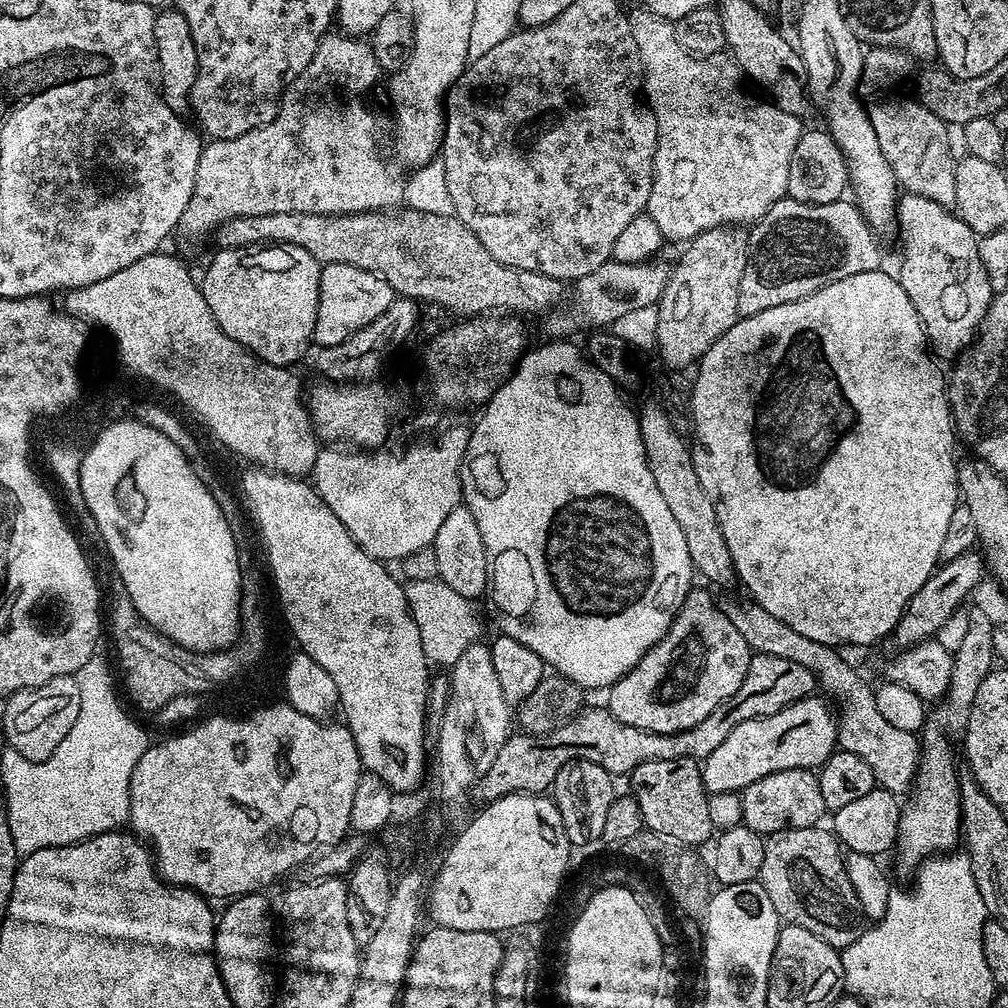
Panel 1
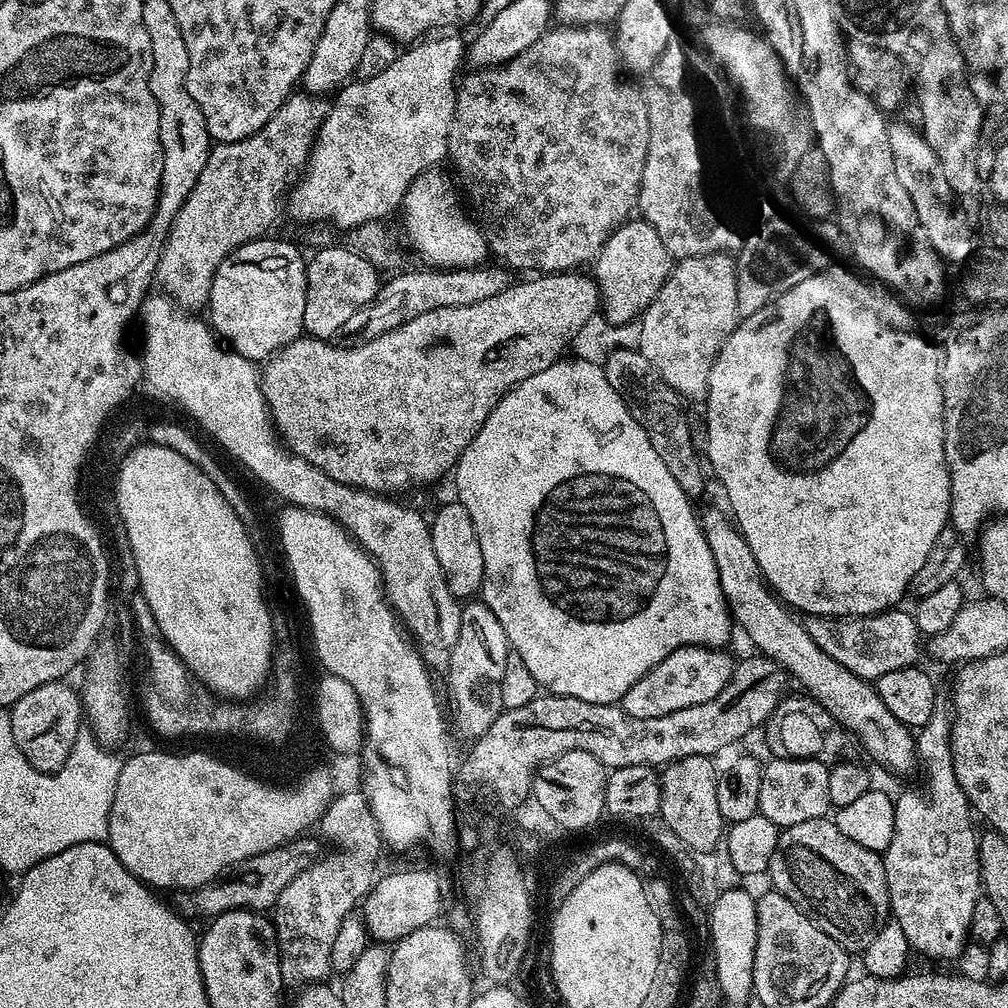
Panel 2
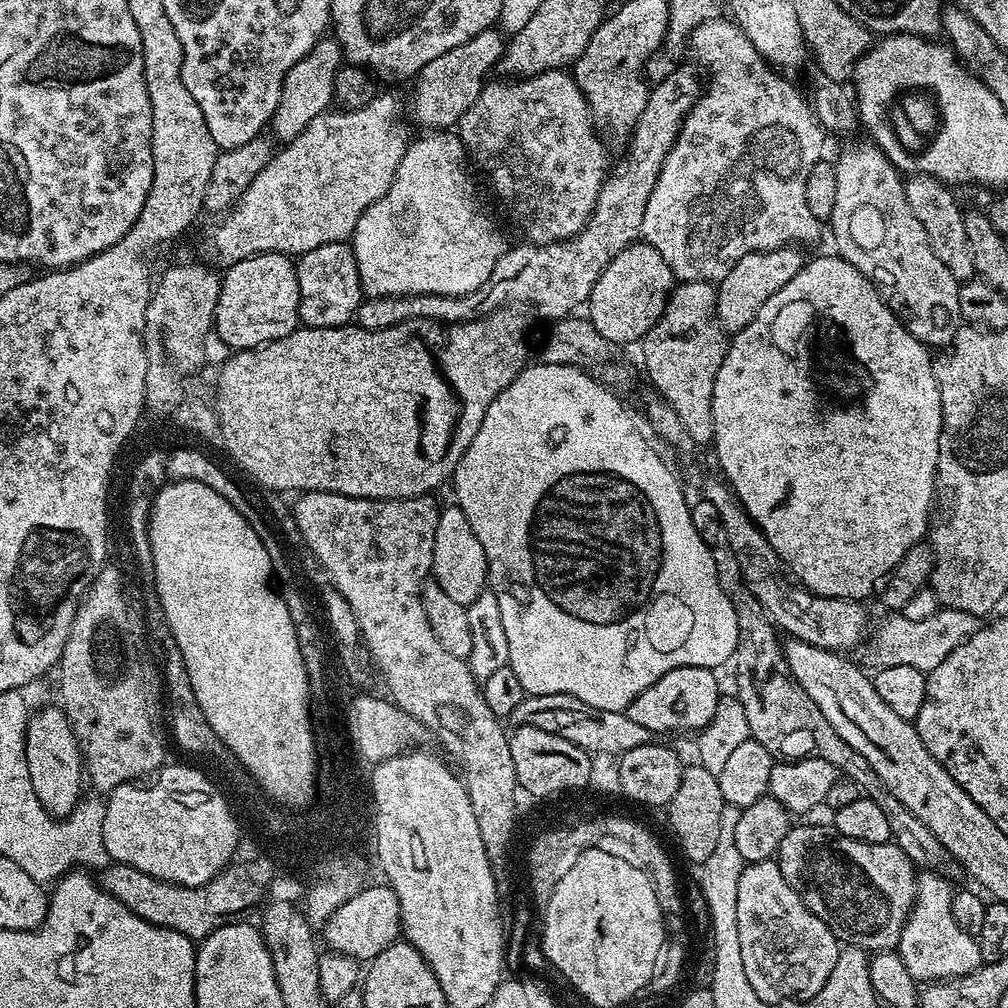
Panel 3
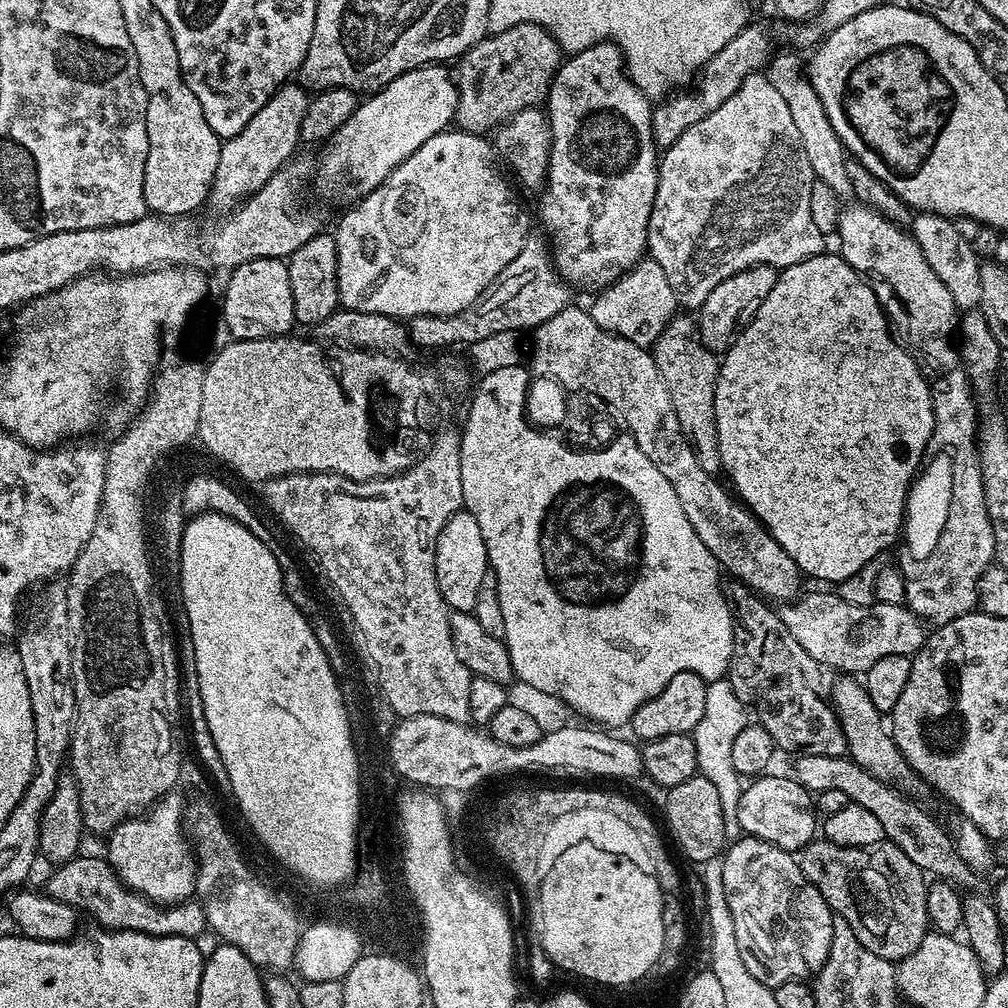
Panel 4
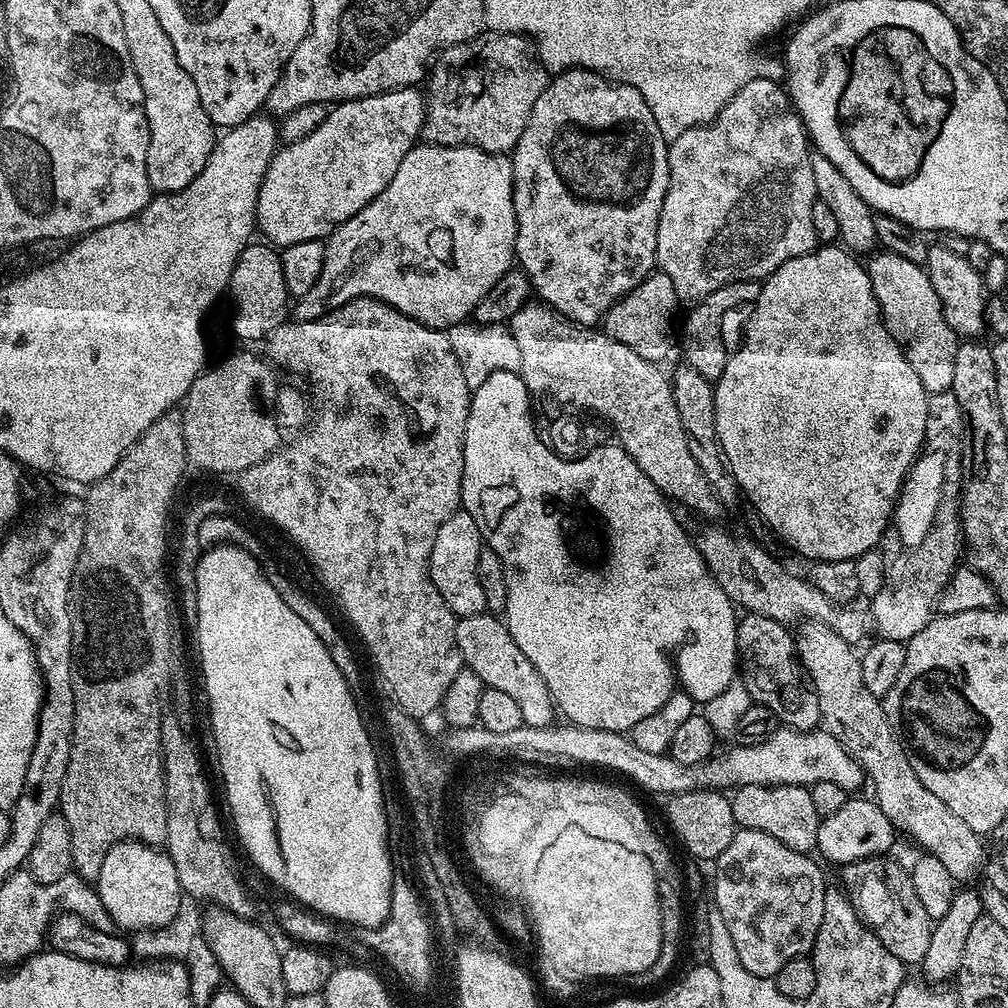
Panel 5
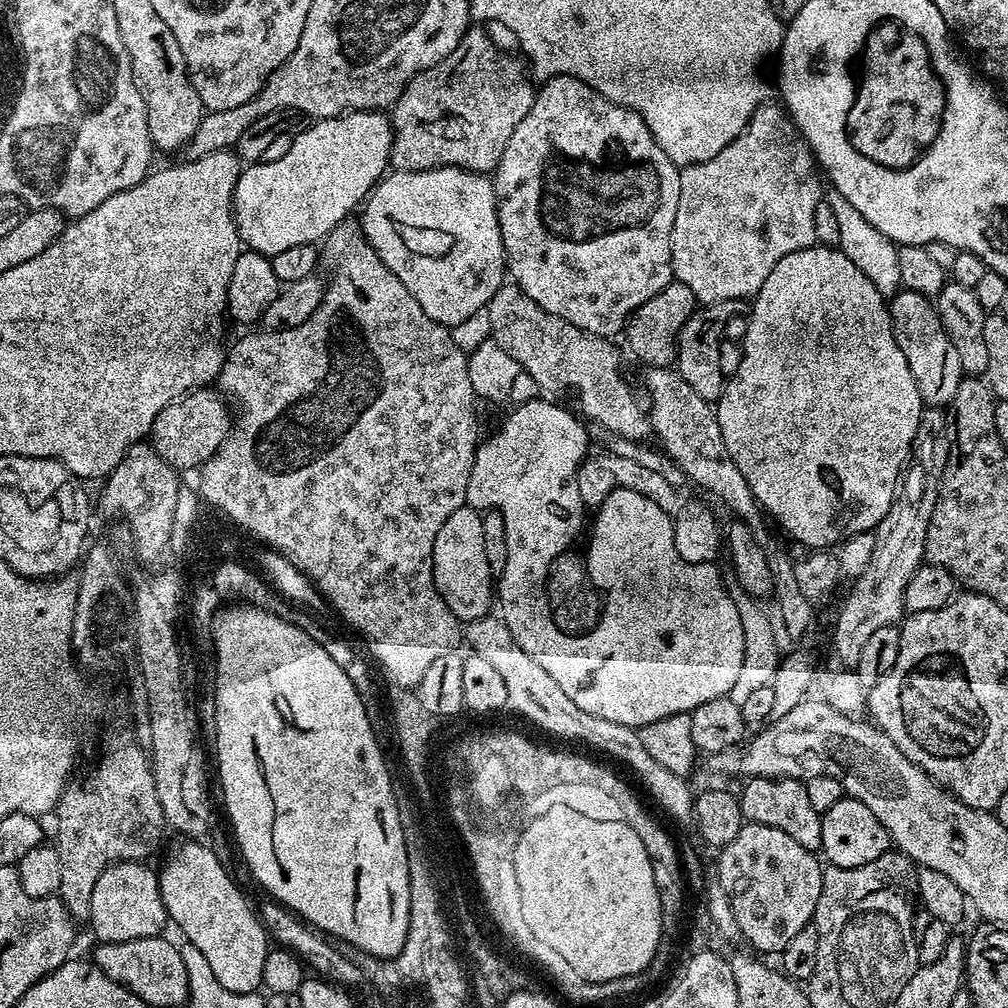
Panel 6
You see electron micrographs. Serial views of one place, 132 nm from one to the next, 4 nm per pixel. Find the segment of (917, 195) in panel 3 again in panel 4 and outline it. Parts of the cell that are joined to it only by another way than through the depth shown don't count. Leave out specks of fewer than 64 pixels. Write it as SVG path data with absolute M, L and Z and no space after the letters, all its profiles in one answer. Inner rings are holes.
M920 212L913 215L910 231L918 242L922 254L926 254L926 262L930 262L930 270L938 274L938 279L950 290L950 298L954 298L957 310L976 310L982 302L982 281L979 277L981 257L976 257L972 244L960 233L955 219L939 216L937 212Z

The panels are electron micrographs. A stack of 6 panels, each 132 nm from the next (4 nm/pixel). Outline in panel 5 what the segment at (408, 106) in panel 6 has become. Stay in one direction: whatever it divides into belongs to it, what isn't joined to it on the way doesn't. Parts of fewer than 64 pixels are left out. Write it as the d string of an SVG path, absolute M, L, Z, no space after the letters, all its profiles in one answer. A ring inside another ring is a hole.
M484 30L466 42L452 44L435 57L426 80L428 88L426 87L423 139L429 144L467 144L473 148L481 148L483 152L511 153L518 138L522 138L522 130L526 130L526 122L534 110L534 102L542 98L542 90L546 90L549 79L550 73L540 63L540 54L535 44L519 32Z

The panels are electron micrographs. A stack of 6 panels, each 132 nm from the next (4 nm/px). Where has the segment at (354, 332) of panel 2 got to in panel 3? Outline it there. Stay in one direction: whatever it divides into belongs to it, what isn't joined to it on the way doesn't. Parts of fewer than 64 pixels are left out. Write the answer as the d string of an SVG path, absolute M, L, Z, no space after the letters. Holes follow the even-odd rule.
M672 72L669 76L662 77L657 84L651 85L646 98L646 110L642 110L642 114L638 114L638 122L632 127L632 134L626 141L628 150L617 166L615 163L611 175L605 179L592 217L584 223L583 230L577 236L571 236L569 240L560 240L556 244L520 242L517 248L509 247L502 254L502 258L498 258L490 278L486 278L486 282L482 282L482 286L478 286L478 290L465 296L418 294L417 296L374 296L365 299L356 312L355 323L368 332L386 330L390 326L398 326L402 322L414 319L437 320L443 324L465 324L471 320L489 316L490 313L496 312L500 308L529 306L528 304L540 308L542 315L552 316L551 318L573 315L579 304L580 307L587 305L588 295L594 290L594 282L598 282L602 270L606 270L609 262L618 254L622 254L622 250L626 250L626 246L635 244L641 239L642 214L646 214L646 202L650 202L650 190L654 190L654 182L658 182L662 162L666 158L666 154L670 154L680 133L680 127L684 124L689 110L696 105L701 91L701 81L696 81L696 76L692 72Z

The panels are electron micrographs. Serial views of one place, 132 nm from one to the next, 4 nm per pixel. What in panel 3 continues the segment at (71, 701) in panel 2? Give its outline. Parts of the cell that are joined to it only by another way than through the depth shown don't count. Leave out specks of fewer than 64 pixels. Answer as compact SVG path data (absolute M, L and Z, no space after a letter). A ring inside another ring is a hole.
M63 707L40 708L28 718L28 729L24 739L26 750L26 770L30 770L30 786L44 807L57 818L68 818L77 811L80 787L86 784L84 757L80 755L80 743L68 721Z

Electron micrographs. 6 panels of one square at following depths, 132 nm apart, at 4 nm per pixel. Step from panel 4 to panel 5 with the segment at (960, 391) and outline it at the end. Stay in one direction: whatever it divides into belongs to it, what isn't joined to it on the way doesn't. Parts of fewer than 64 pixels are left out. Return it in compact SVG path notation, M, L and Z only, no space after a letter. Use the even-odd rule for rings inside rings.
M951 391L946 392L933 392L928 397L928 405L926 406L926 434L924 439L929 449L935 450L943 454L946 458L946 466L944 466L944 477L942 478L942 494L940 495L940 501L938 502L938 510L934 514L934 526L930 526L930 532L926 534L926 538L922 538L922 542L918 547L911 549L908 561L904 564L904 573L900 576L900 581L897 582L896 588L891 586L885 586L881 589L876 596L871 597L870 604L872 604L872 616L870 612L870 620L874 625L874 632L881 640L898 640L901 642L907 642L910 638L914 638L914 634L918 634L918 630L922 630L927 626L934 618L934 609L937 607L940 595L944 587L950 582L950 578L956 572L958 565L962 560L962 481L960 479L960 449L962 447L962 441L964 438L964 418L960 410L960 404L956 401Z

